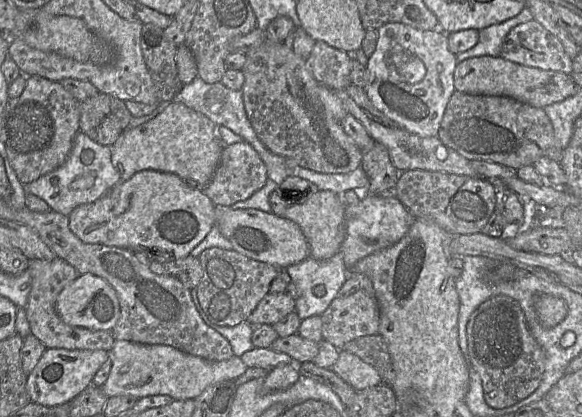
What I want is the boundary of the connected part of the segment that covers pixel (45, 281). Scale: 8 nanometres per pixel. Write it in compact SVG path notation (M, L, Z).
M55 258L51 261L30 260L28 271L32 278L31 290L26 305L26 316L31 334L35 336L47 349L62 348L67 350L105 350L110 352L115 339L111 332L89 330L83 327L73 327L60 318L56 310L56 302L60 292L80 273L65 260Z

